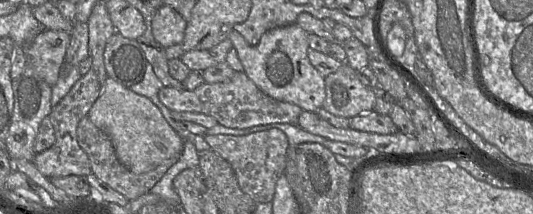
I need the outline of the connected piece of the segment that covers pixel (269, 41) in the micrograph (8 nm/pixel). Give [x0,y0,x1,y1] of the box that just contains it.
[228,23,326,112]

